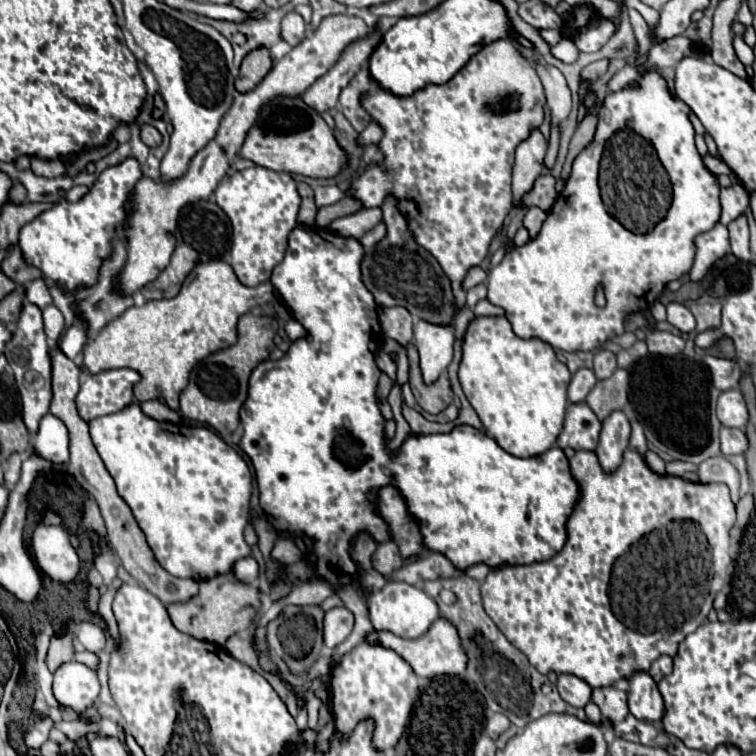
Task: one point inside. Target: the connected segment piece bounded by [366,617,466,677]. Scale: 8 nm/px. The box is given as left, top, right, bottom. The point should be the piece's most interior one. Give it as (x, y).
(438, 652)

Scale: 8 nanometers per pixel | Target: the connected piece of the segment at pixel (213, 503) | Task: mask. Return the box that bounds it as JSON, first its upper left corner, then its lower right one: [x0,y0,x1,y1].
[90,403,252,581]

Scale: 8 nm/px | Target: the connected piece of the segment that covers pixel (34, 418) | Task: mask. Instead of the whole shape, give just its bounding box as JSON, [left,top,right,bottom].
[4,303,52,431]

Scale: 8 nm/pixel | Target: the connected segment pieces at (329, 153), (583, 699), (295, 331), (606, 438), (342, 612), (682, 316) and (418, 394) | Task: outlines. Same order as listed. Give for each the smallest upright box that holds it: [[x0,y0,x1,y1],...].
[[238,95,346,177],[556,673,592,707],[286,319,306,341],[596,411,630,473],[324,607,354,647],[666,303,696,333],[408,347,454,413]]

